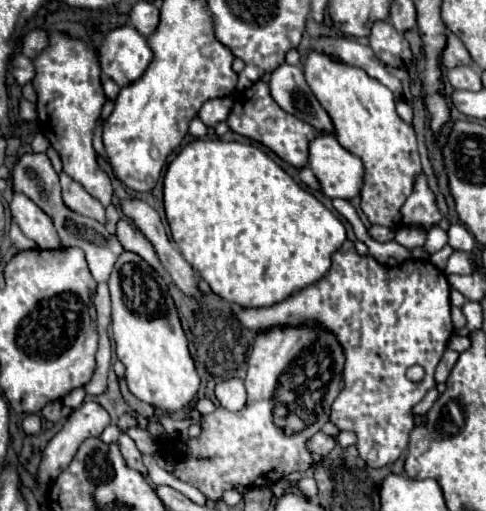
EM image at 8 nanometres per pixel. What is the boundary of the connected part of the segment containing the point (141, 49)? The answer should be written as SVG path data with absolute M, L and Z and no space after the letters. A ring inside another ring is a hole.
M117 26L107 32L97 52L103 74L119 86L135 82L153 58L147 40L133 26Z

